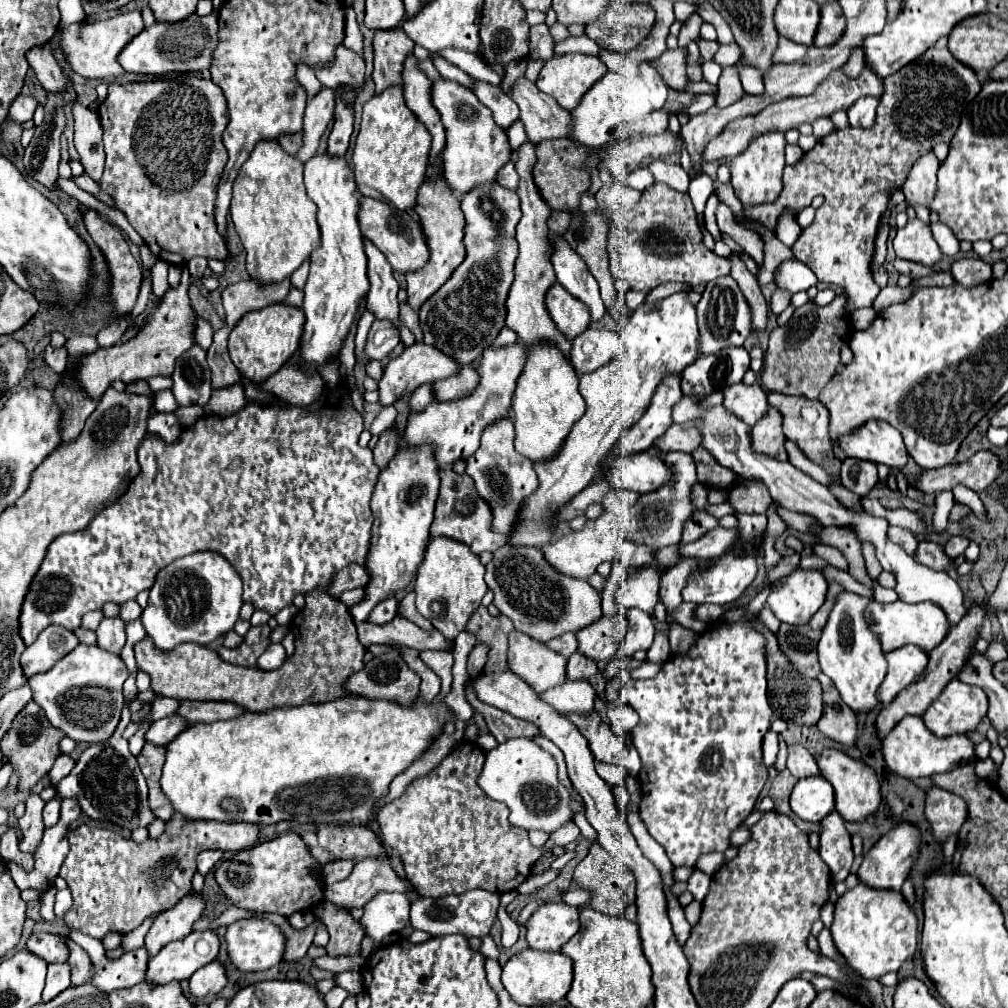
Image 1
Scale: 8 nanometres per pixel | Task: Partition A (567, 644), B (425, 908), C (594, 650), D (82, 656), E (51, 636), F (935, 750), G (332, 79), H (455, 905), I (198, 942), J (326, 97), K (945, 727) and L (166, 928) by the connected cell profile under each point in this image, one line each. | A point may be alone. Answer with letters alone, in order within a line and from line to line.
A
B H
C
D
E
F
G
I
J
K
L

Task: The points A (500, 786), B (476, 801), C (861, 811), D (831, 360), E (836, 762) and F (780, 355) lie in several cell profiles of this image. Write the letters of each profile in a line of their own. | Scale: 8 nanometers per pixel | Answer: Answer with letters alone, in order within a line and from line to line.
A
B
C E
D F

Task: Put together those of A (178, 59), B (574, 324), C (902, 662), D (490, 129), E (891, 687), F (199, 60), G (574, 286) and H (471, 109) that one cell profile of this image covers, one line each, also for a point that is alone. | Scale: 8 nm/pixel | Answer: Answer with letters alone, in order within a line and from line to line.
A F
B
C E
D H
G

